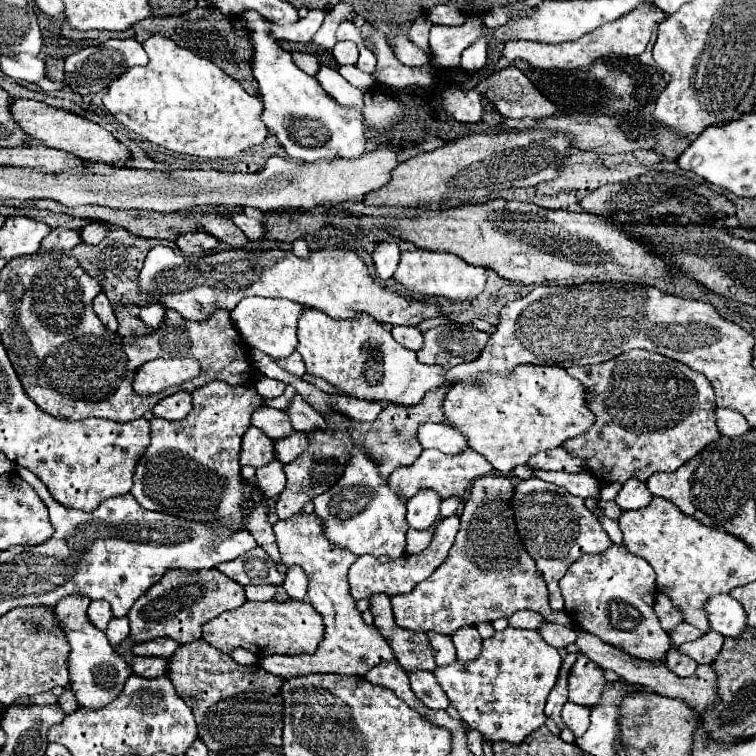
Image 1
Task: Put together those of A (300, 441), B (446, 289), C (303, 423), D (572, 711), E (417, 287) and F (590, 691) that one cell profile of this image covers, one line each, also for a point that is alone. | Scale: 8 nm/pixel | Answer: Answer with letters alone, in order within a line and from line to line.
A
B E
C
D
F

